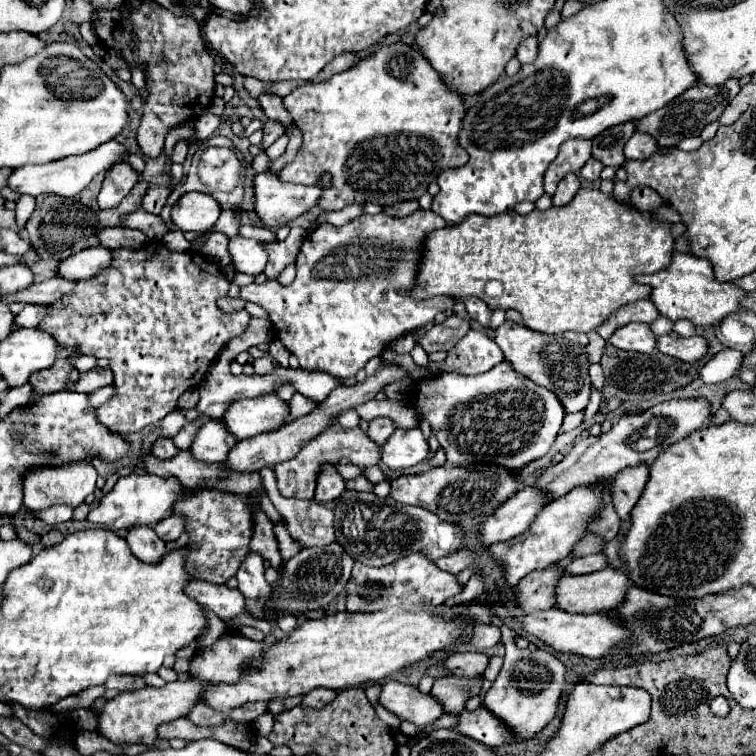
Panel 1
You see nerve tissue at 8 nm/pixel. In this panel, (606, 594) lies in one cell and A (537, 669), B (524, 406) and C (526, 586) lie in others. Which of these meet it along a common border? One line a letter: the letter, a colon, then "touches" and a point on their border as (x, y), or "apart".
A: apart
B: apart
C: touches (557, 589)

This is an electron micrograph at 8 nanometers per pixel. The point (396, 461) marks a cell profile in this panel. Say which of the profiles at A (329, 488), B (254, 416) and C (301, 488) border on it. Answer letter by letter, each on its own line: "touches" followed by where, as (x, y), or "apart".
A: apart
B: apart
C: touches (381, 452)

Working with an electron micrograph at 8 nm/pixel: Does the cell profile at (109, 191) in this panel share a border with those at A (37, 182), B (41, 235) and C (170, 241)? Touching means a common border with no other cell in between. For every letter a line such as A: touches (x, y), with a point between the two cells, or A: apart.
A: touches (114, 165)
B: touches (121, 201)
C: apart

